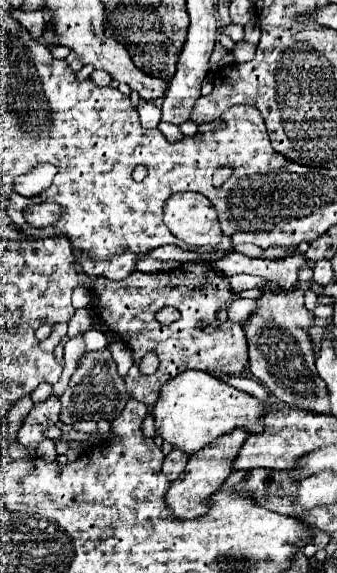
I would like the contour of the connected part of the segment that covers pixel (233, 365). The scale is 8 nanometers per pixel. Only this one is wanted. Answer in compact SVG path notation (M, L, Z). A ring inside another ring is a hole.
M193 262L193 264L181 264L177 270L171 272L159 272L159 274L143 274L143 272L133 272L131 276L127 276L125 280L107 280L107 278L93 278L93 286L91 286L91 296L95 300L95 306L91 308L97 318L111 328L113 332L117 332L121 336L121 340L133 350L133 358L135 358L135 366L131 366L129 374L125 376L125 384L127 384L127 392L131 398L135 398L137 402L143 402L147 406L153 406L157 402L159 390L161 386L169 380L175 378L177 374L185 372L185 370L203 370L209 374L235 374L239 376L245 368L247 368L247 344L245 344L245 332L241 324L235 324L231 320L221 322L221 326L215 330L215 334L205 334L203 330L197 330L197 322L205 322L211 324L217 318L217 310L221 308L223 302L231 302L235 300L235 294L229 292L229 284L227 278L213 270L211 264L205 262ZM163 306L173 306L181 312L181 320L171 322L169 326L163 326L155 320L155 312L161 310ZM147 352L155 352L159 356L159 370L153 376L145 376L139 372L139 362Z

